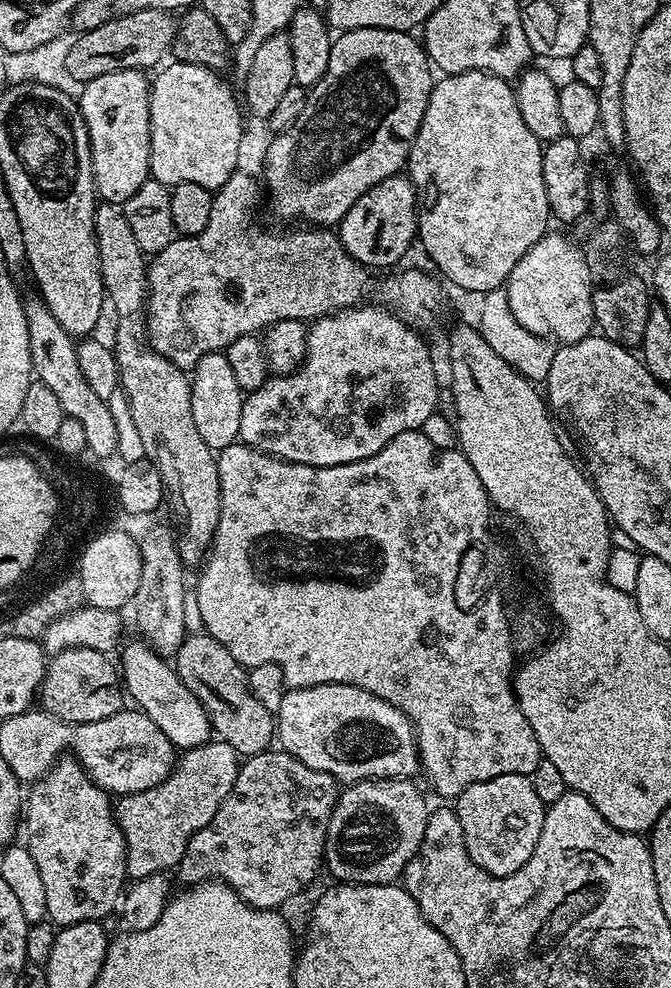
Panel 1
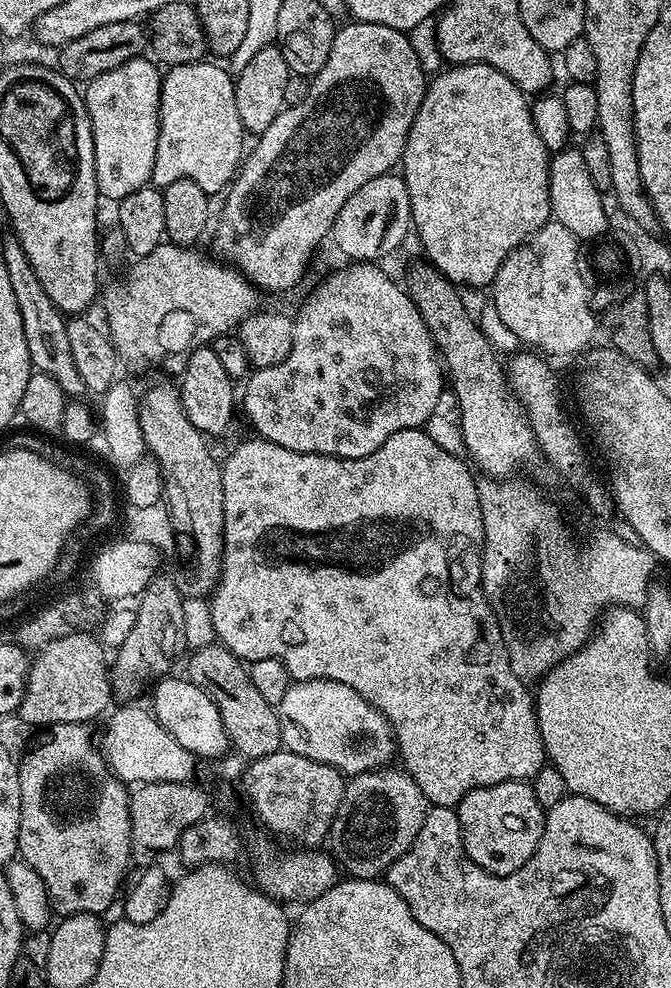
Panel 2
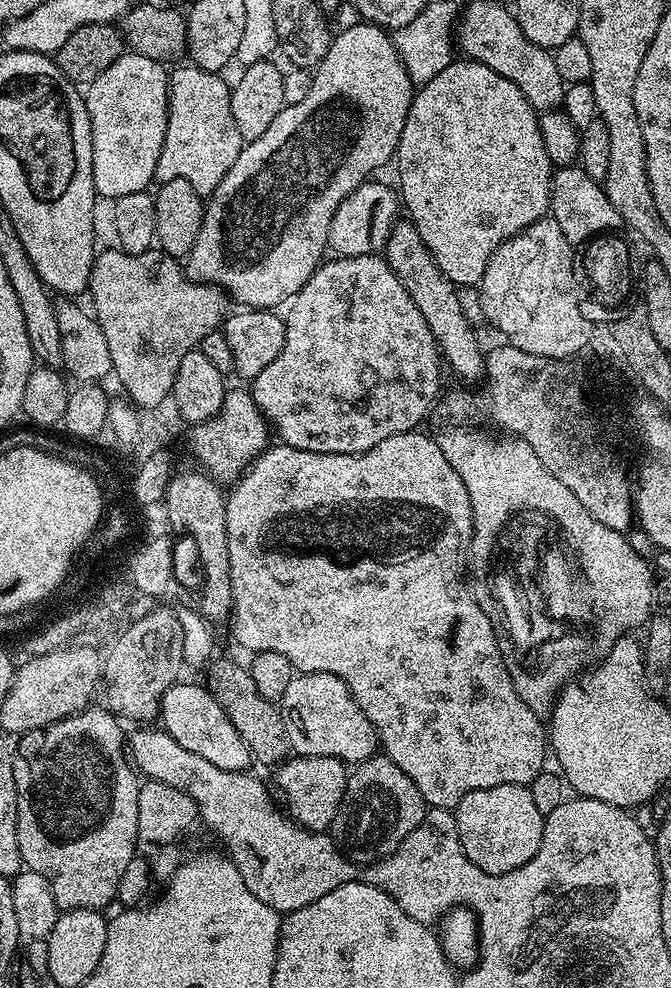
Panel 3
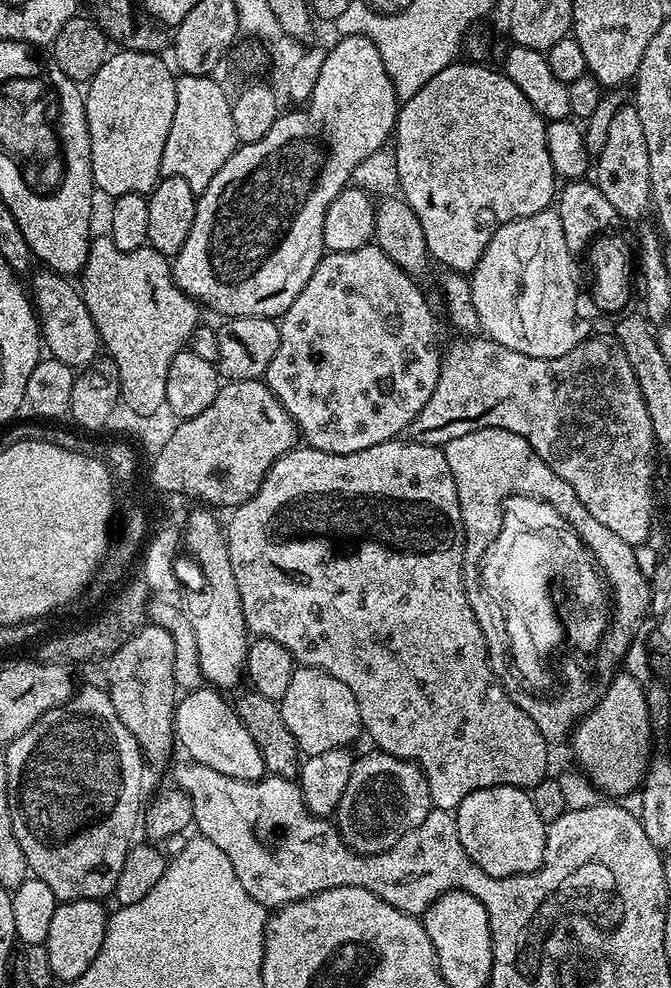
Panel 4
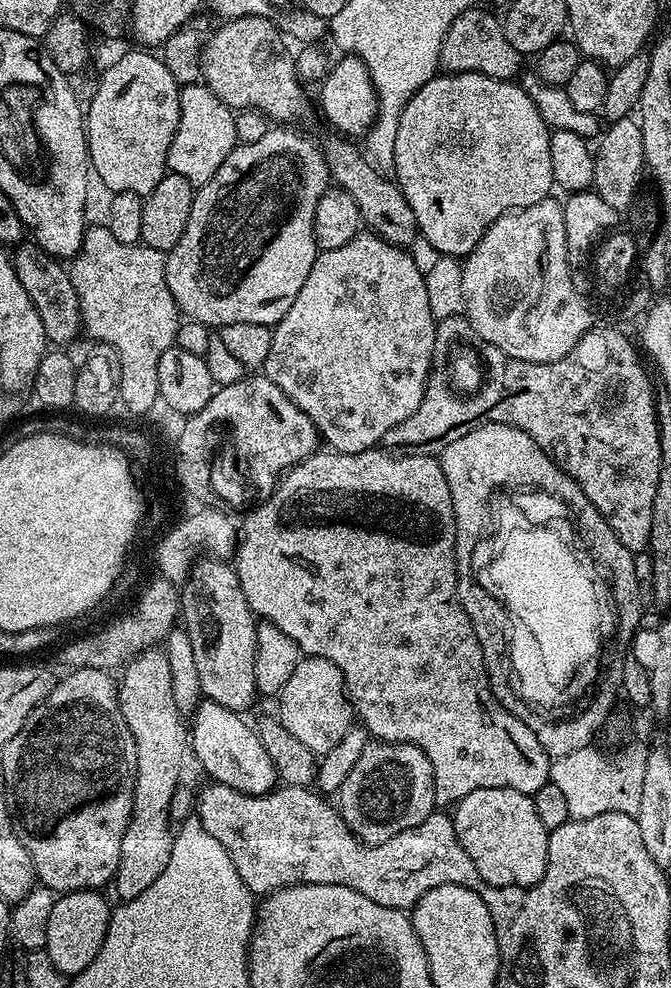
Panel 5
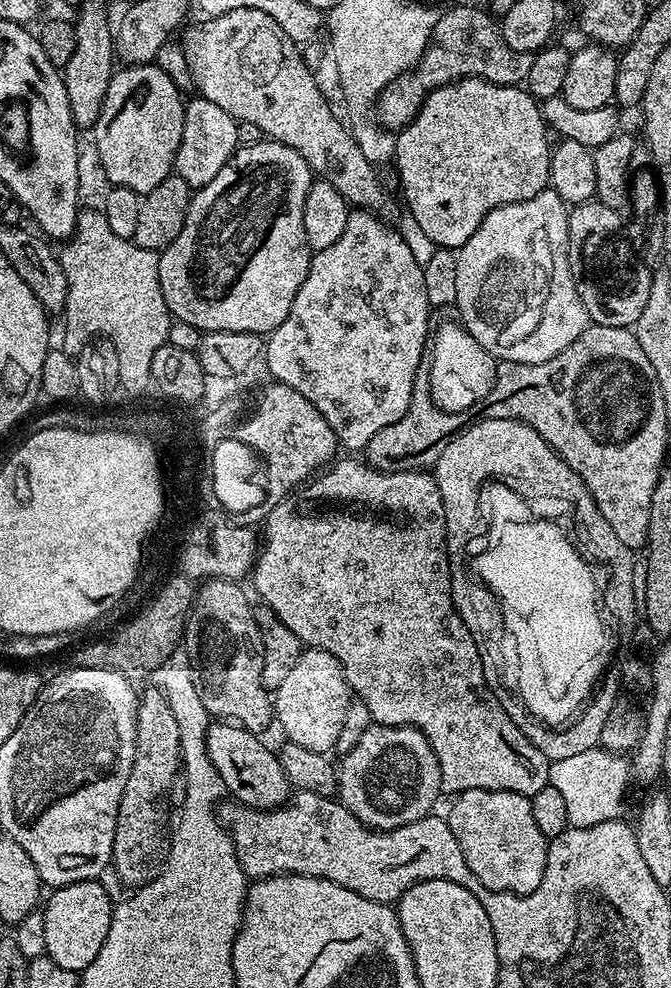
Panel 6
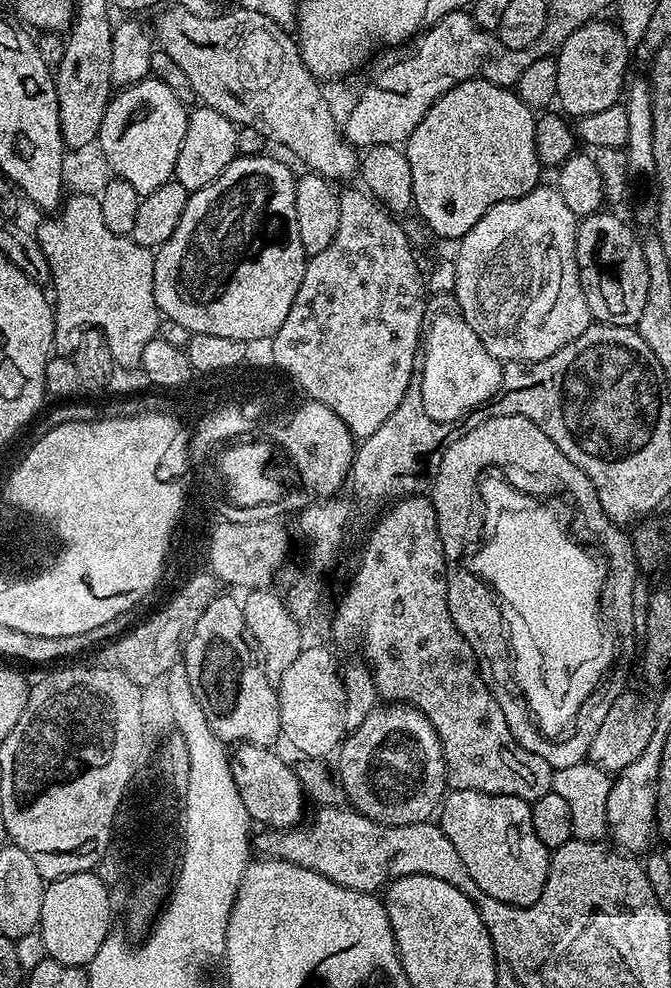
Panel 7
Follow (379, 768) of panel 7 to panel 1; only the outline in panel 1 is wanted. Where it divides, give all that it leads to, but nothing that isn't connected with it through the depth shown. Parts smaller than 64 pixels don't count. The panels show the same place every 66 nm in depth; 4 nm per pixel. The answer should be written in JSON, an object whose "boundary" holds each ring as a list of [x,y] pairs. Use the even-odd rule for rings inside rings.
{"boundary":[[[408,778],[394,780],[360,780],[357,784],[349,784],[337,795],[336,805],[332,811],[332,817],[328,823],[328,837],[324,843],[323,863],[332,871],[332,880],[342,884],[395,884],[401,879],[406,866],[418,854],[422,846],[422,838],[426,834],[426,822],[430,811],[430,804],[424,801],[424,796],[412,785],[413,781]]]}

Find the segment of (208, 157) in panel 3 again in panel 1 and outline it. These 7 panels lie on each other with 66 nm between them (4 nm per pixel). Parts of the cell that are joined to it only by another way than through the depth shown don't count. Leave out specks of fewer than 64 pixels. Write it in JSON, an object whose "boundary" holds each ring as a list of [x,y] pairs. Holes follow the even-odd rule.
{"boundary":[[[172,62],[169,68],[161,67],[150,80],[150,166],[151,179],[169,186],[194,182],[198,186],[215,190],[225,184],[238,170],[240,139],[244,124],[240,121],[238,96],[228,89],[223,75],[206,66]]]}

